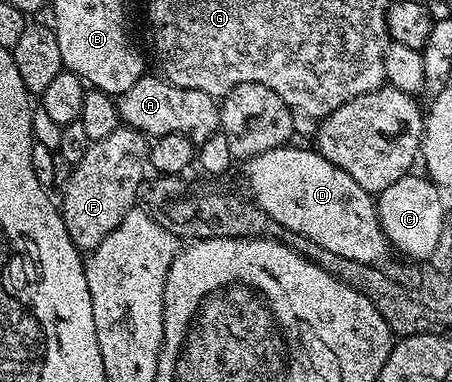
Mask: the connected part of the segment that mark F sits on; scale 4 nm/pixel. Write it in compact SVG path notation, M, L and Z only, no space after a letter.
M120 124L113 135L90 142L80 161L70 166L71 174L63 185L61 212L65 231L69 231L69 239L80 251L99 246L119 226L121 219L136 208L149 173L150 156L151 141L147 134Z

